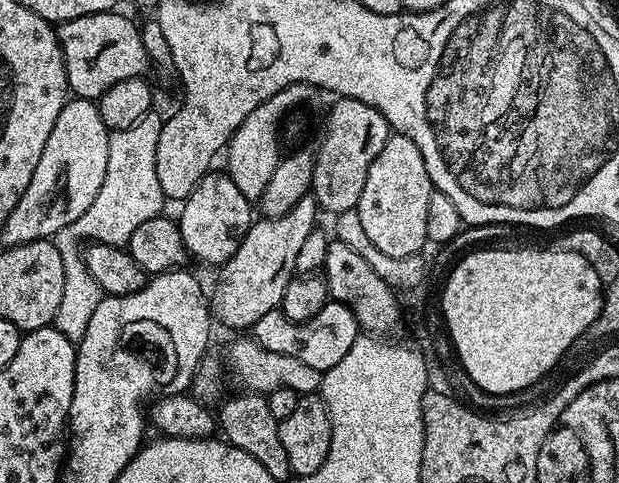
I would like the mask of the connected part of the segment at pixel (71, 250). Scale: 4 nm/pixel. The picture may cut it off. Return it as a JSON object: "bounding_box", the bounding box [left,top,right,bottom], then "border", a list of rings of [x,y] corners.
{"bounding_box":[55,112,167,343],"border":[[[150,112],[131,128],[114,130],[109,135],[107,148],[107,176],[103,176],[103,188],[99,188],[99,196],[91,200],[91,208],[75,220],[75,224],[67,224],[55,236],[59,256],[63,256],[63,300],[59,300],[59,312],[55,325],[63,336],[73,343],[81,341],[83,332],[87,332],[87,323],[95,308],[101,303],[103,292],[99,284],[91,276],[85,266],[83,244],[90,242],[106,242],[108,246],[121,246],[128,243],[129,237],[139,224],[158,217],[165,206],[167,192],[159,184],[159,172],[155,172],[155,148],[159,144],[162,115]]]}

